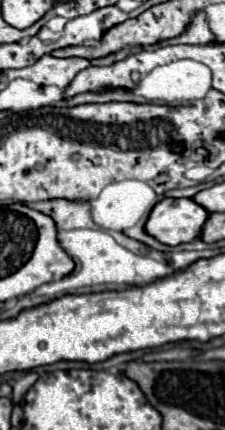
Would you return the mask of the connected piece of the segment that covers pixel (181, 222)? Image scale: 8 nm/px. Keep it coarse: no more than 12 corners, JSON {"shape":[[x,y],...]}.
{"shape":[[163,199],[145,229],[165,245],[201,239],[209,211]]}

